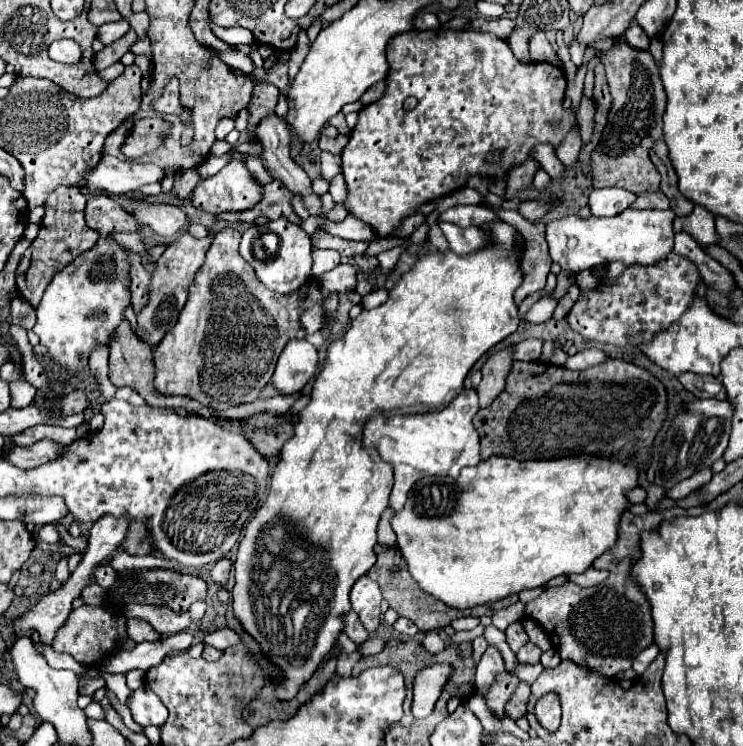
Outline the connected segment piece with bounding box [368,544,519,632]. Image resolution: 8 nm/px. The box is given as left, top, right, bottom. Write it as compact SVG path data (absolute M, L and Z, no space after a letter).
M378 544L378 546L374 548L374 552L376 552L378 560L376 560L376 564L368 570L368 576L380 584L382 598L388 602L388 606L390 606L392 610L396 610L398 616L404 616L404 618L412 620L412 622L418 626L420 632L430 632L430 630L436 630L436 628L444 628L444 626L448 626L452 620L462 618L462 616L480 618L482 614L492 615L496 611L508 607L519 600L518 594L513 594L502 600L482 606L474 606L474 608L468 608L466 612L460 612L460 610L448 608L446 604L438 602L436 598L430 598L430 594L418 590L418 584L410 578L410 572L406 570L406 562L402 562L402 554L398 554L398 548L396 548L396 546L380 546L380 544Z

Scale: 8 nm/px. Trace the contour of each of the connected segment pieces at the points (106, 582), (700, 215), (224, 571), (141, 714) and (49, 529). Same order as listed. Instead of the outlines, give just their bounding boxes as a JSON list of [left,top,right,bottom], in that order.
[[94,564,116,590],[674,206,718,245],[210,556,232,586],[126,686,168,726],[38,526,60,544]]

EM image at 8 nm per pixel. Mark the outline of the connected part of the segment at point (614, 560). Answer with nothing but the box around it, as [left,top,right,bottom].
[526,508,708,678]

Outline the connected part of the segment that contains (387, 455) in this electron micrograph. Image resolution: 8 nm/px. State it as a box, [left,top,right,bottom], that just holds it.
[362,388,480,510]

